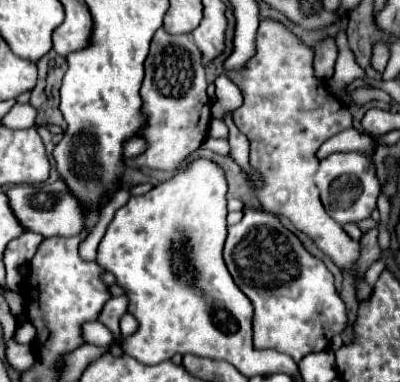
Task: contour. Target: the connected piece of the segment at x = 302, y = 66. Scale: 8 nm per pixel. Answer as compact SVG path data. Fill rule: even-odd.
M263 20L257 28L255 54L241 70L227 72L227 78L239 86L243 106L233 112L235 126L251 142L251 164L263 176L265 186L257 196L267 212L285 216L297 230L307 234L321 252L325 252L341 270L355 276L355 298L365 302L373 286L355 272L359 260L359 242L351 240L323 208L313 174L319 166L315 152L331 136L351 128L349 108L331 98L325 84L313 78L313 52L301 44L285 26L273 20ZM279 86L279 96L277 96Z

